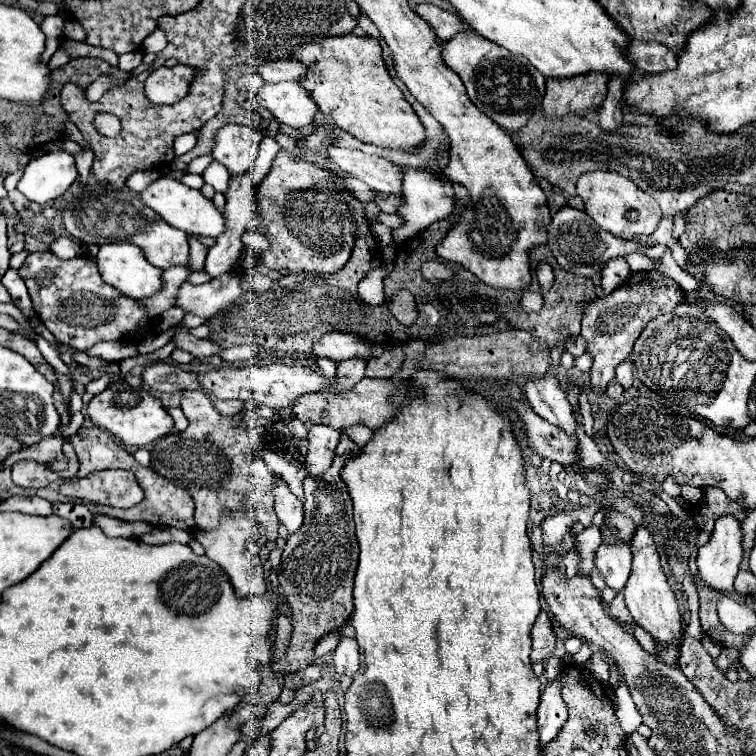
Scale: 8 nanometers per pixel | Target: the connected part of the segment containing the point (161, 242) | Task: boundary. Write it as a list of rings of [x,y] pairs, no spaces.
[[[96,189],[96,191],[86,191],[74,197],[72,203],[64,209],[64,227],[66,231],[80,239],[82,243],[90,245],[104,245],[104,243],[120,243],[120,241],[130,241],[138,245],[146,259],[156,265],[158,269],[170,269],[170,267],[186,267],[188,269],[188,279],[186,283],[200,285],[204,283],[204,271],[196,271],[188,263],[188,241],[186,233],[168,225],[156,211],[150,207],[144,207],[142,199],[132,193],[132,191],[122,191],[122,189]]]

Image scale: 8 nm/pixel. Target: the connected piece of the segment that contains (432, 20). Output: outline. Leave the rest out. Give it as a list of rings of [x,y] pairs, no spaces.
[[[418,5],[414,9],[418,15],[424,17],[424,21],[428,21],[432,25],[432,29],[436,31],[438,39],[440,41],[450,41],[456,33],[462,33],[462,31],[472,31],[456,13],[452,11],[444,11],[440,7],[434,7],[434,5]]]

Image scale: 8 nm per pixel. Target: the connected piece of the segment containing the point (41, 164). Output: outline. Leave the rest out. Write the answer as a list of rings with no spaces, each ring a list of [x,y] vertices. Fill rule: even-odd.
[[[56,151],[30,159],[16,189],[34,203],[48,203],[64,195],[66,189],[76,181],[76,177],[78,171],[74,155],[66,151]]]

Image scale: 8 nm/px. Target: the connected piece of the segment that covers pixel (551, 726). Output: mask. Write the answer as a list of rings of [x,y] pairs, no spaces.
[[[552,679],[542,691],[540,707],[538,707],[540,743],[544,745],[552,741],[566,723],[566,719],[568,719],[568,705],[562,699],[562,685],[558,683],[558,679]]]

